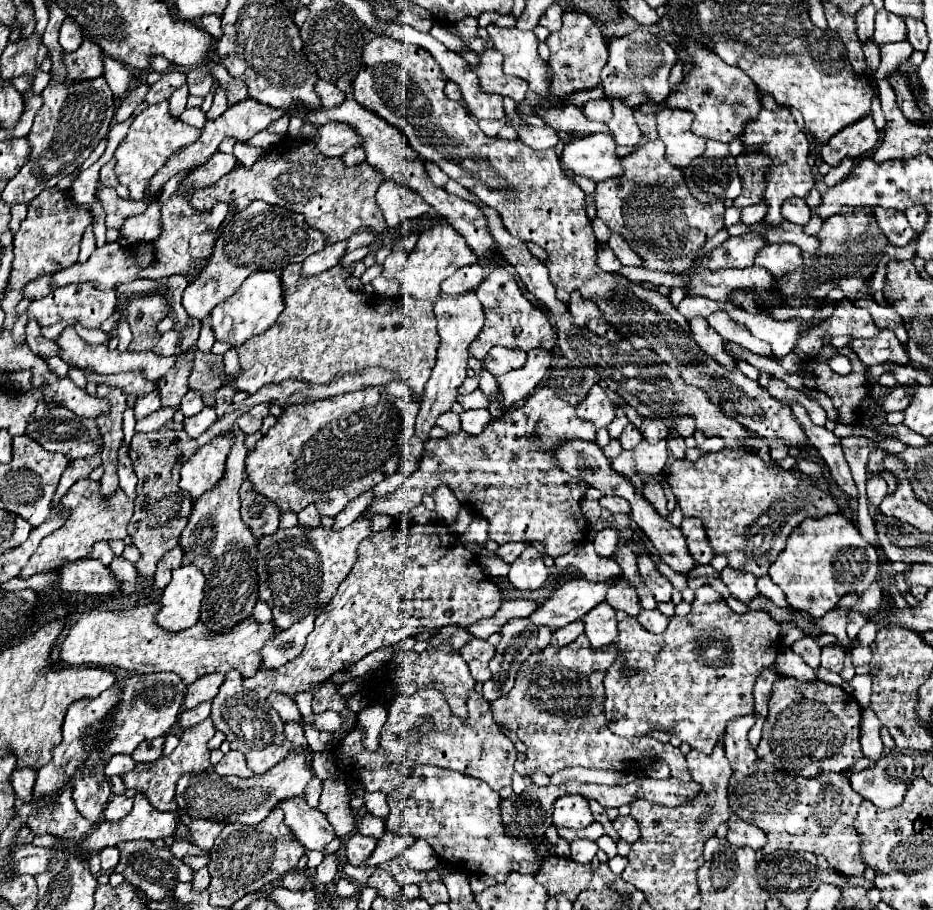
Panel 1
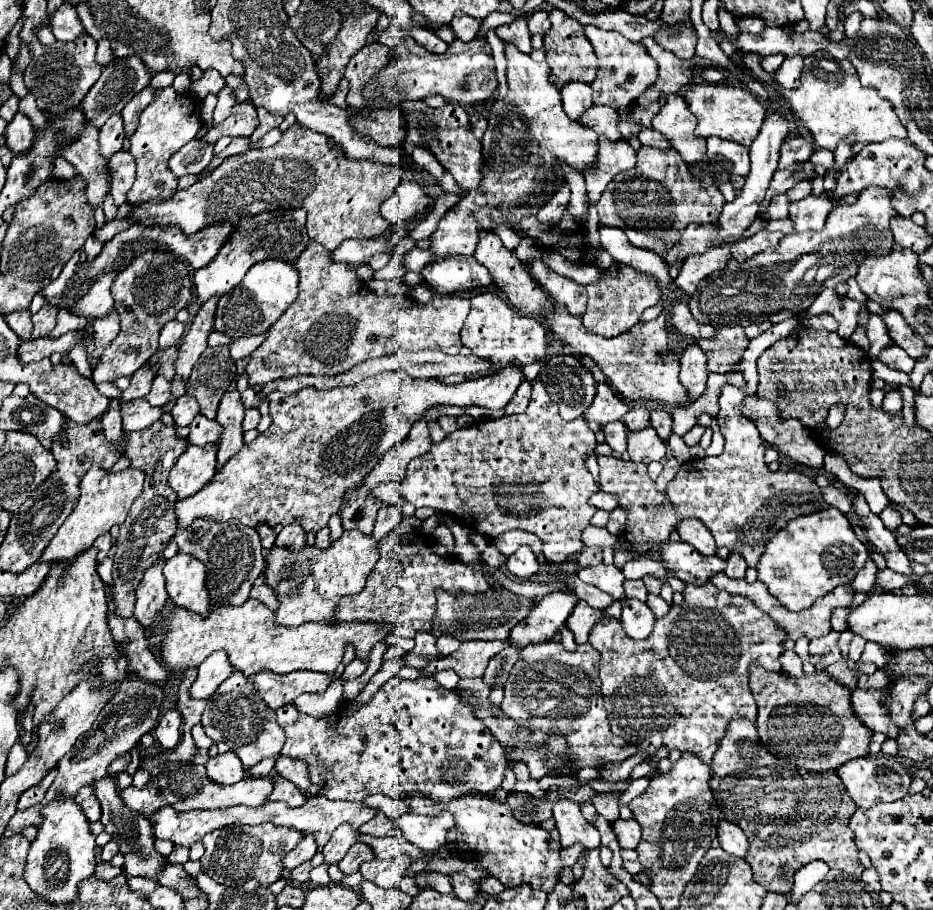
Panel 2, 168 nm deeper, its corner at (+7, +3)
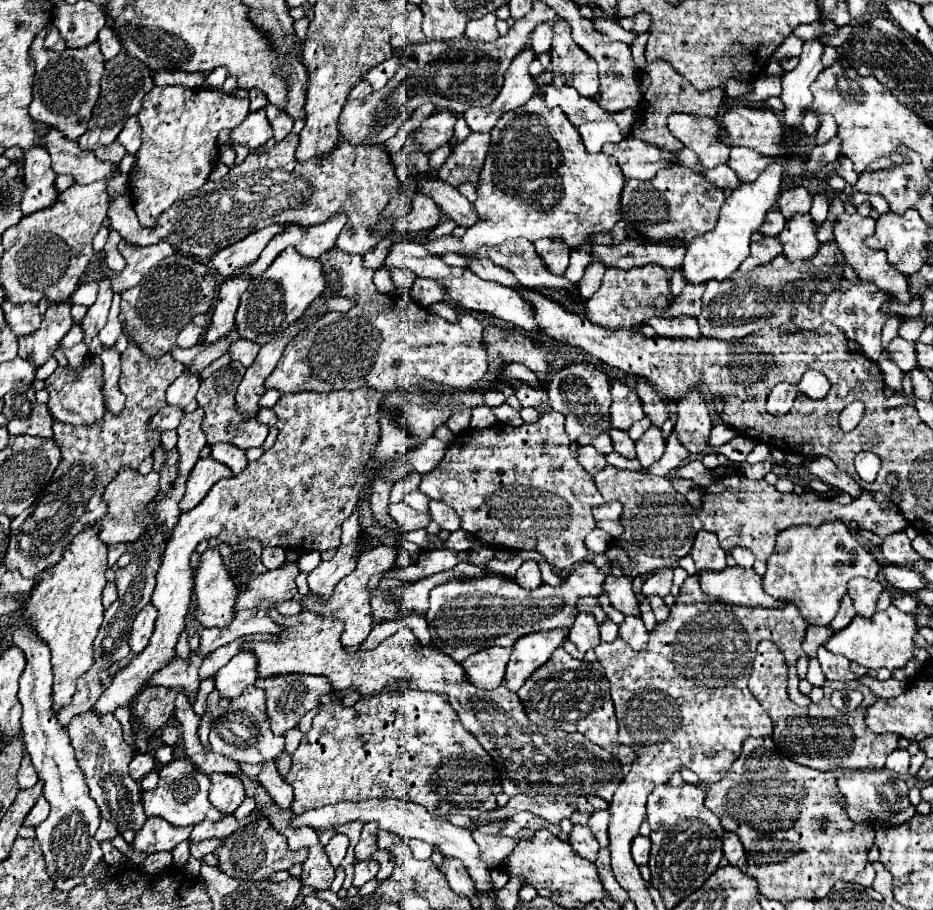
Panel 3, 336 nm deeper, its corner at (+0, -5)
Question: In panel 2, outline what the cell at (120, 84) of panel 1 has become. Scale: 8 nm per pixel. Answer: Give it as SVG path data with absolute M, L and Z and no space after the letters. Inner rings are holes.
M105 38L99 40L99 46L97 46L97 62L99 62L101 66L107 66L107 64L111 64L113 60L115 60L115 54L113 54L109 42L107 42Z

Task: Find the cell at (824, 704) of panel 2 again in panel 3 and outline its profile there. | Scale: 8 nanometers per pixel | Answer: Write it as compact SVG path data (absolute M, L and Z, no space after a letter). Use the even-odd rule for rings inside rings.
M770 640L760 642L748 686L750 686L750 692L754 694L754 698L770 714L770 718L774 722L772 740L778 746L778 750L782 750L782 754L786 754L786 758L790 758L802 766L816 768L816 770L838 770L838 768L842 768L842 770L882 770L884 768L888 754L898 748L900 734L890 734L890 732L876 734L866 726L866 722L864 722L866 708L878 700L878 696L872 694L872 690L868 690L860 682L852 682L852 684L834 682L832 688L826 686L826 696L822 702L802 708L802 706L796 706L788 698L786 680L788 680L788 666L786 666L786 658L784 658L782 650ZM846 686L860 690L864 694L864 704L856 712L840 712L830 704L832 690L840 690Z

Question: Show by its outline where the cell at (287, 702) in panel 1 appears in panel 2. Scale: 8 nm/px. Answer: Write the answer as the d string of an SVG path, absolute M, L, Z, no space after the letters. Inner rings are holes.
M395 676L377 690L371 702L355 712L341 708L341 712L333 712L325 718L311 718L299 712L295 704L287 704L277 710L277 722L287 736L281 754L301 758L309 764L311 788L305 796L325 794L329 800L363 800L371 794L385 794L389 798L405 798L419 790L447 802L447 798L455 798L455 794L463 794L463 790L497 790L507 770L505 750L483 720L461 700L457 690L447 690L431 678L403 680Z

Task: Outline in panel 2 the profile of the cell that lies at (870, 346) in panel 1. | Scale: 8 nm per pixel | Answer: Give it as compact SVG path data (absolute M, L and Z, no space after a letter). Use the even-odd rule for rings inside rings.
M897 344L885 346L875 360L887 364L887 366L893 368L893 370L901 370L901 372L907 372L907 374L909 374L909 372L913 370L913 366L915 366L915 360L913 360L909 354L903 354L903 350L899 350Z

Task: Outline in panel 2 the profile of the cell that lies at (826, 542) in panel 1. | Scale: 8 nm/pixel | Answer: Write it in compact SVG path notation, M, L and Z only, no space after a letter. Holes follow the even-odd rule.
M837 508L819 510L791 520L769 542L757 564L759 580L787 610L801 612L815 604L815 598L829 594L841 584L851 584L855 574L869 560L867 546L855 536L849 520Z

